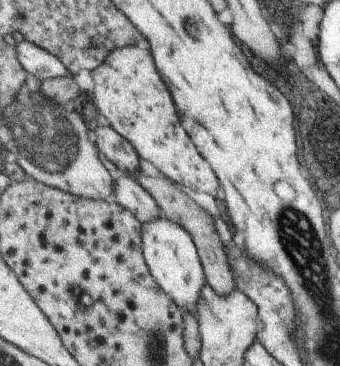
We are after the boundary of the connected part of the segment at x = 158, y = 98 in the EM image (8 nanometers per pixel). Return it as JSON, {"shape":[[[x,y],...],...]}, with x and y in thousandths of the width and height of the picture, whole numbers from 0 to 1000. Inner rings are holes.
{"shape":[[[406,123],[335,134],[312,167],[276,189],[271,210],[282,216],[282,243],[268,251],[276,287],[321,339],[394,396],[418,434],[444,443],[512,500],[635,541],[647,495],[535,347],[506,254],[476,221],[441,139]]]}

